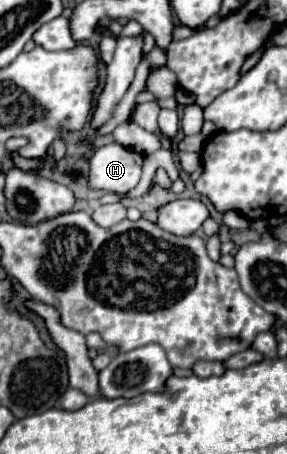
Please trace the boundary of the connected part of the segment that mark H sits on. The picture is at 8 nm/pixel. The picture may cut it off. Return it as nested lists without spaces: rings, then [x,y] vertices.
[[[117,142],[97,148],[89,160],[87,184],[93,190],[125,194],[139,184],[143,156]]]

